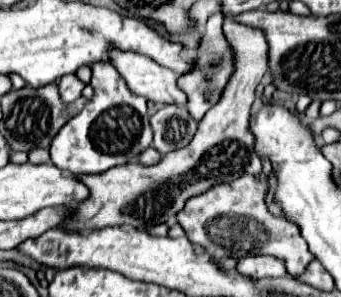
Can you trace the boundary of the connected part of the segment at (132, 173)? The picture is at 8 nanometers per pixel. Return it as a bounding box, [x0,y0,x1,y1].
[64,16,268,234]

